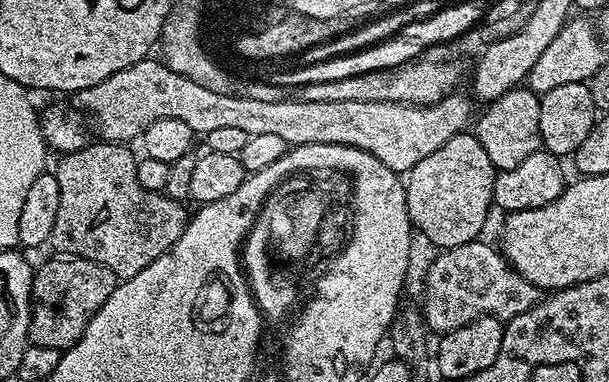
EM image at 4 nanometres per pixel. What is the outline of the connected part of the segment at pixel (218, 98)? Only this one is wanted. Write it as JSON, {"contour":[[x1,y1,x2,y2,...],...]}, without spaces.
{"contour":[[148,56,141,61,139,61,137,64,133,64,129,68,125,68,121,72,113,72,113,76,109,76,109,80,101,80,101,84,93,84,93,88,85,88,84,90,78,91,77,98,79,98,79,106,78,109,82,111,81,109,84,110,85,113,88,114,89,117,91,117,91,122,90,125,93,127,95,125,95,130,100,139,105,142,118,142,120,144,131,144,134,143,134,138,135,141,142,139,143,133,145,132,145,128,149,128,149,124,153,124,153,120,182,120,183,123,189,124,189,128,193,128,193,132,196,134,196,136,206,136,209,132,214,132,215,129,217,128,226,128,226,127,232,127,232,128,241,128,241,132,245,132,246,134,252,134,253,136,278,136,279,139,285,140,287,142,288,147,293,147,293,146,300,146,301,144,349,144,349,148,361,148,365,152,373,152,373,156,377,156,377,160,381,160,381,164,385,164,385,168,389,168,394,174,403,176,406,175,407,171,411,170,414,166,418,164,421,160,425,160,425,156,429,156,432,154,432,152,437,152,437,148,441,148,441,144,445,144,448,142,448,140,453,140,453,136,457,136,458,134,464,133,472,125,473,122,473,114,471,118,471,102,469,99,466,98,465,95,459,94,460,92,452,92,450,94,447,94,443,99,437,100,436,103,429,104,428,106,412,106,412,105,407,105,405,103,393,103,393,102,371,102,371,103,365,103,364,101,358,101,358,100,350,100,350,101,334,101,332,103,328,101,310,101,310,102,303,102,296,96,292,98,287,98,287,99,281,99,281,100,270,100,270,101,256,101,256,100,249,100,248,97,242,97,242,96,237,96,233,94,232,92,228,92,226,94,222,94,221,92,213,92,213,88,205,88,205,84,197,84,197,80,189,80,185,76,181,76,177,72,173,72,173,68,169,68,164,62,161,60,156,60,154,62,154,57]]}

